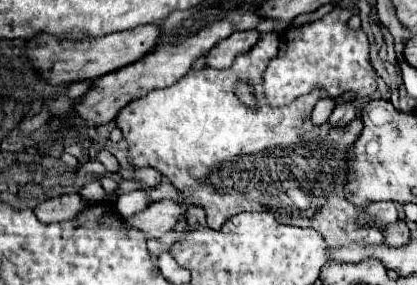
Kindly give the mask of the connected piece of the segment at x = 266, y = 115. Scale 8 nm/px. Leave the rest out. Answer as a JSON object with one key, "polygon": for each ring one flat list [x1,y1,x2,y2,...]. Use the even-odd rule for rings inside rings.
{"polygon":[[262,32,258,38,258,46,250,50,250,54,238,54,234,66,226,70,202,68,190,70,176,84,152,90,144,98,132,100,124,110,116,116,116,126,124,132,124,140,128,142,128,162,132,168,154,168,158,170,178,192,184,194,184,202,190,206,200,206,206,212,206,222,212,230,220,230,222,224,240,214,240,212,270,212,282,224,294,226,310,226,318,230,328,248,344,246,344,244,360,244,374,246,382,244,380,228,360,228,356,224,358,214,368,212,380,224,390,224,398,220,398,212,394,202,372,202,364,210,356,208,344,196,344,184,348,174,346,150,362,132,360,118,352,120,346,128,332,128,328,124,312,126,310,112,320,96,320,90,312,90,310,94,298,96,294,102,274,108,264,102,262,74,268,62,278,54,278,34],[238,80,250,82,254,86,254,94,260,102,256,110,248,110,234,94,234,86]]}

